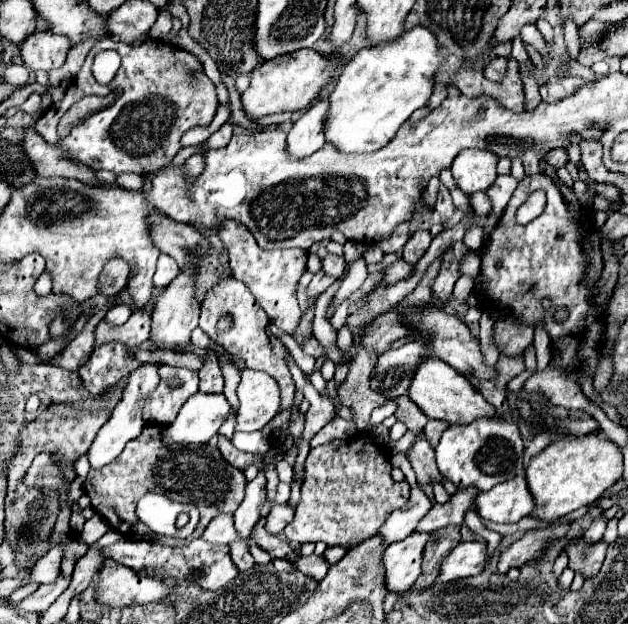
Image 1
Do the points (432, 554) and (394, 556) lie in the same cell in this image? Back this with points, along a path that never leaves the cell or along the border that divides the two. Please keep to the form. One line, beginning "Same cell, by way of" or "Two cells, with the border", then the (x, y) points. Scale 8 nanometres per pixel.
Two cells, with the border (409, 591), (417, 577), (421, 574), (423, 549), (429, 540), (430, 534)

